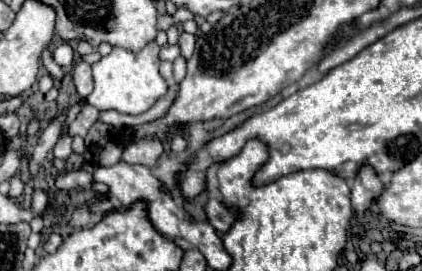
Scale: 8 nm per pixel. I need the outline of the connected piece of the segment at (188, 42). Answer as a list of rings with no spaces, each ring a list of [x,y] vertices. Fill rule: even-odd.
[[[181,33],[179,45],[181,45],[181,55],[183,55],[185,59],[189,59],[189,57],[193,55],[193,49],[195,49],[195,35],[191,35],[191,33]]]

